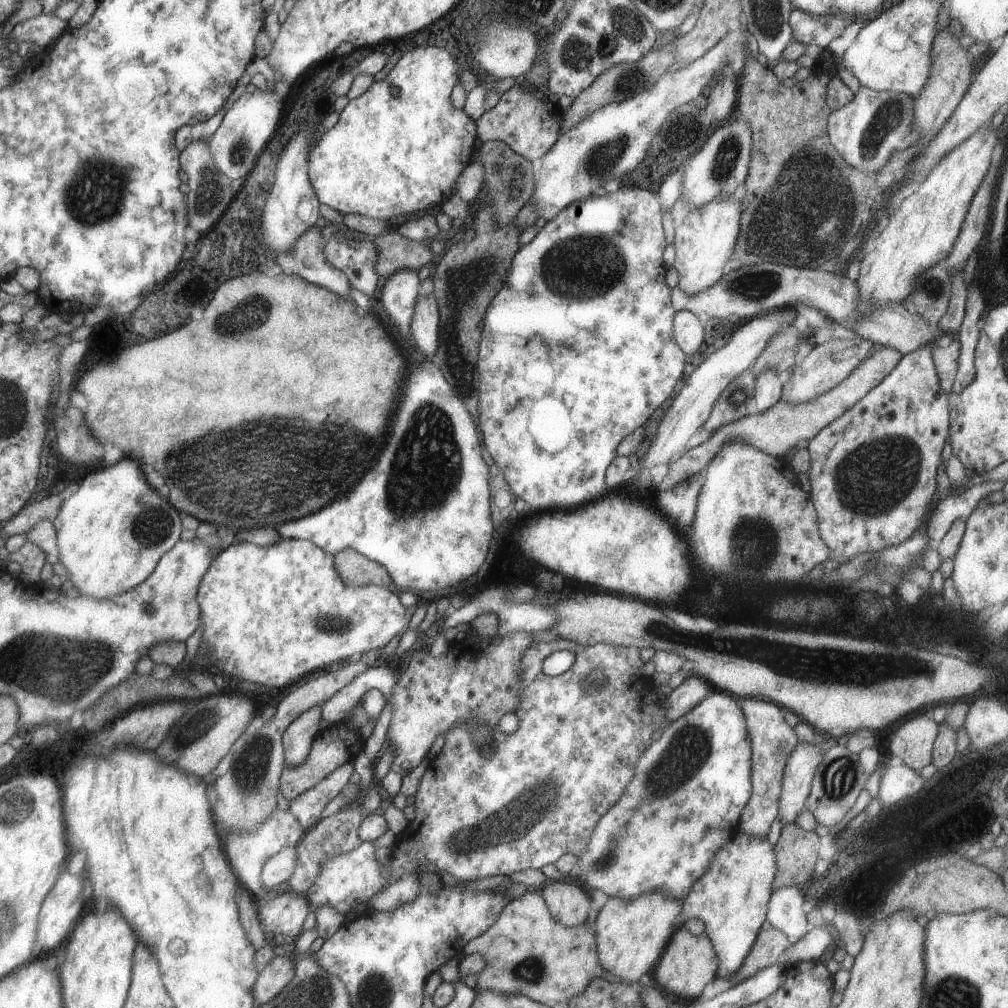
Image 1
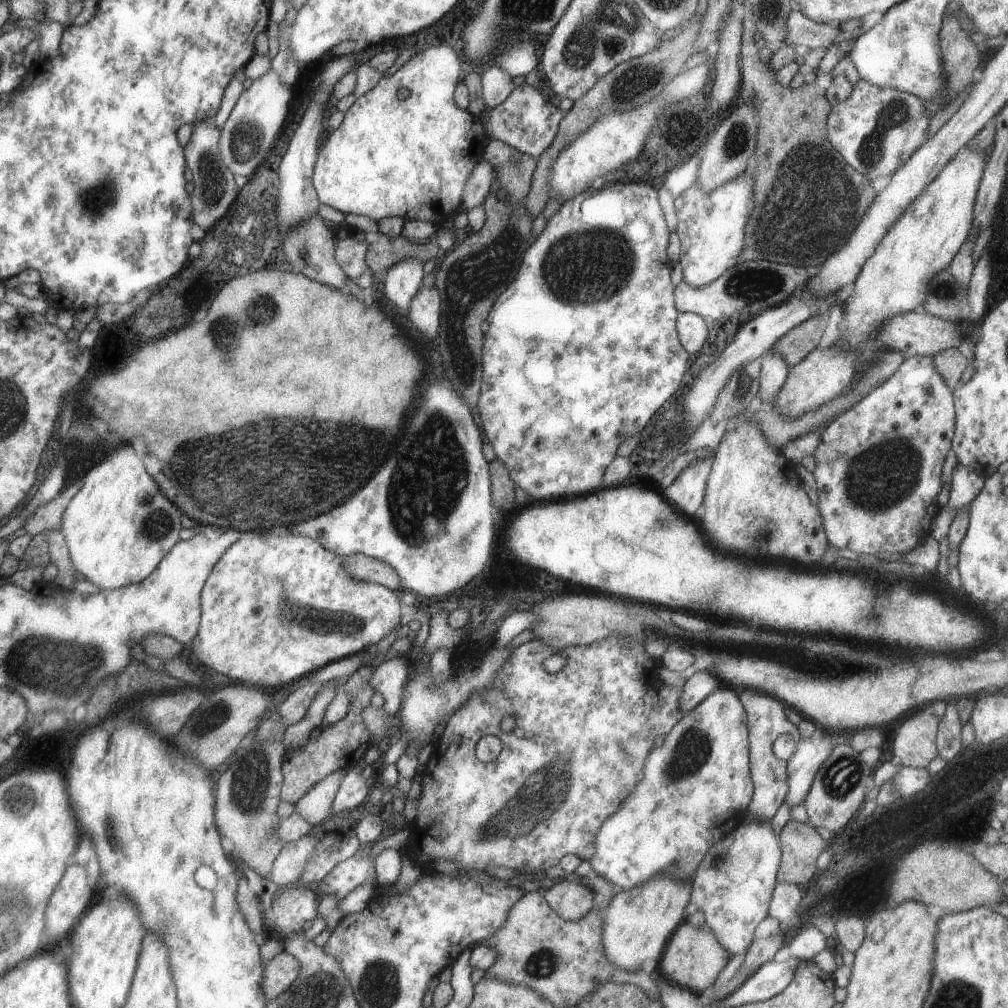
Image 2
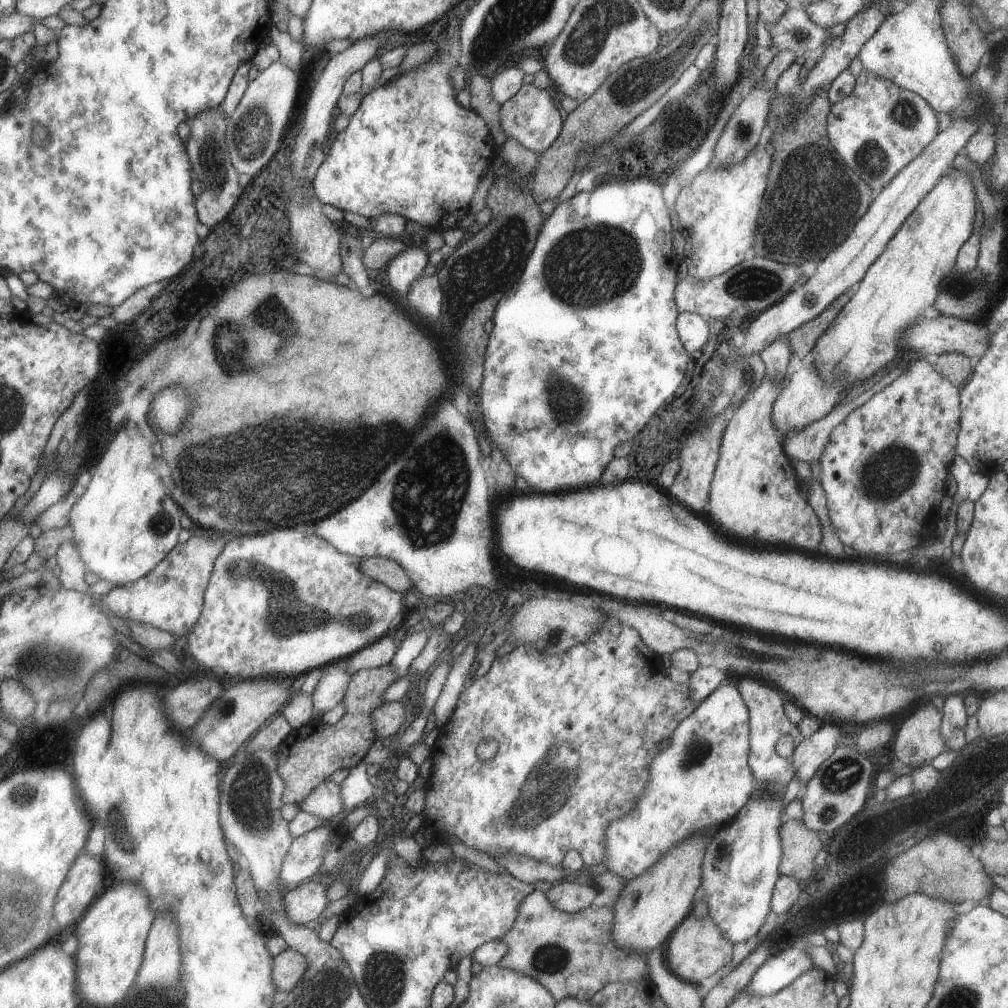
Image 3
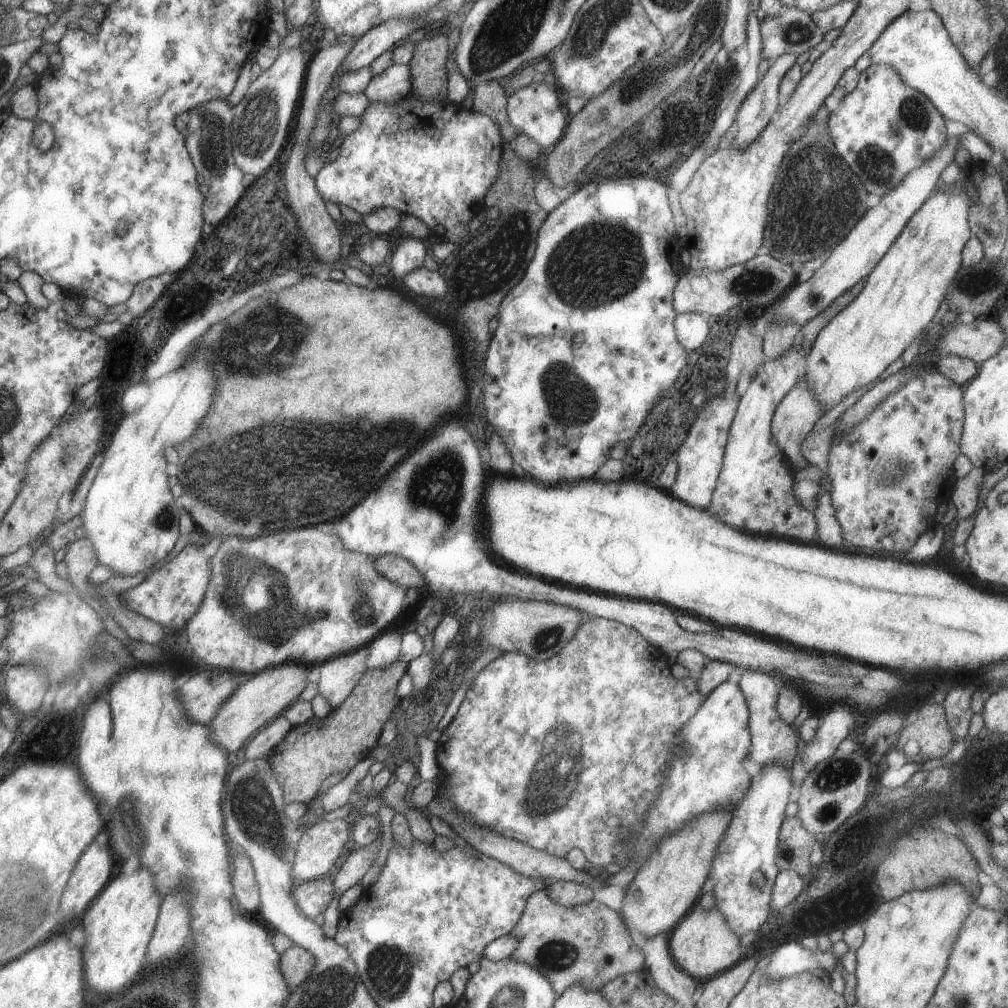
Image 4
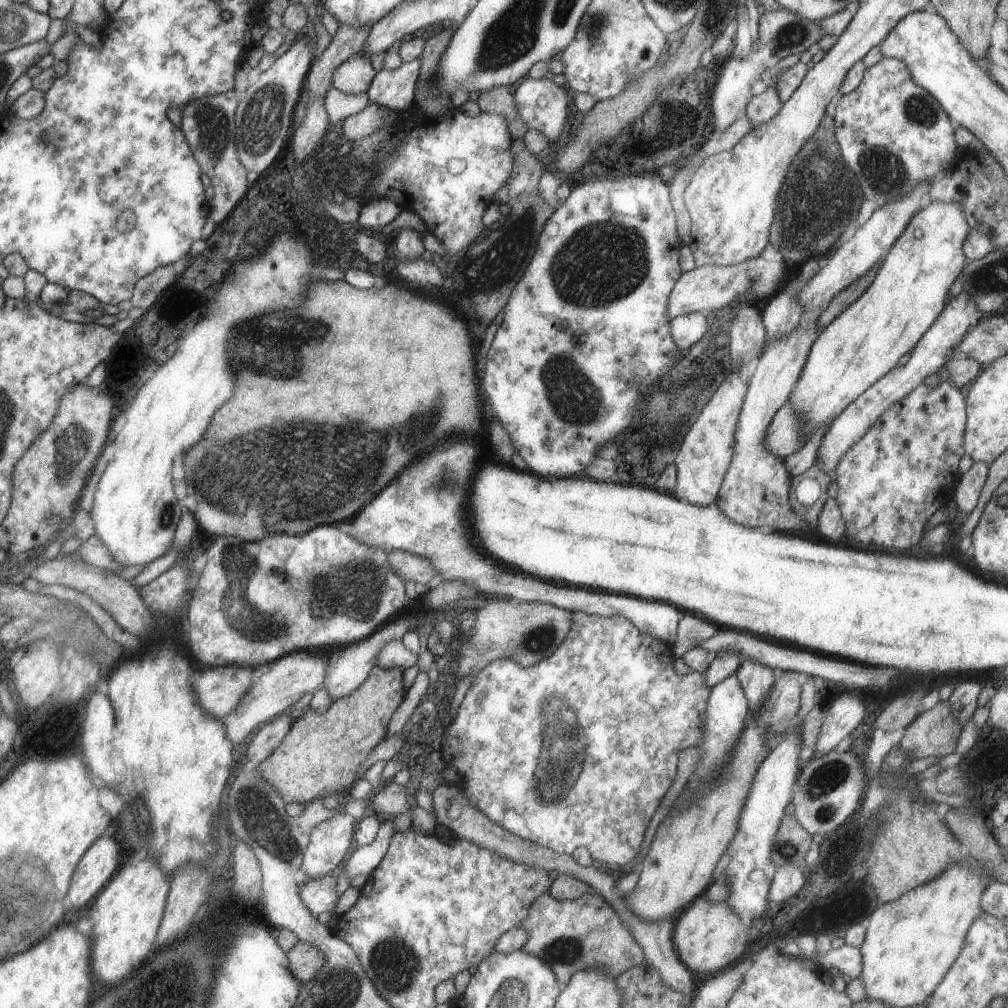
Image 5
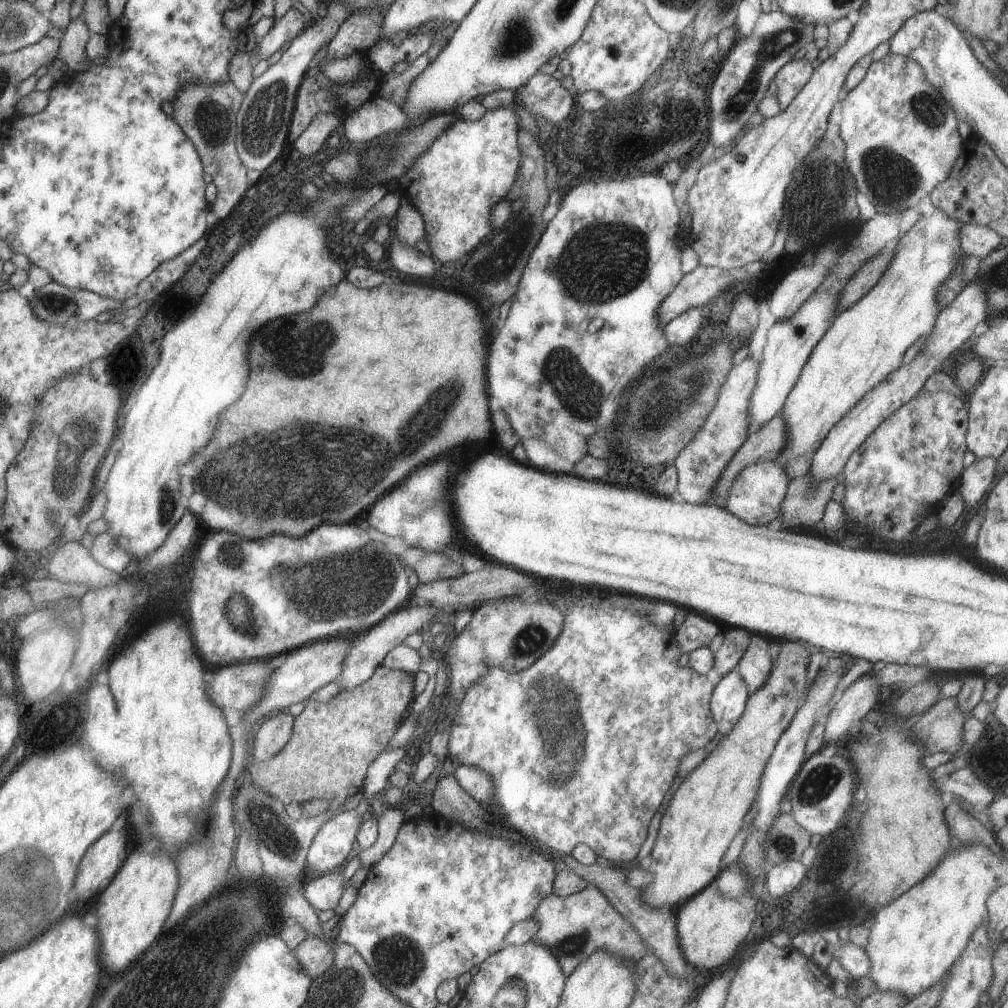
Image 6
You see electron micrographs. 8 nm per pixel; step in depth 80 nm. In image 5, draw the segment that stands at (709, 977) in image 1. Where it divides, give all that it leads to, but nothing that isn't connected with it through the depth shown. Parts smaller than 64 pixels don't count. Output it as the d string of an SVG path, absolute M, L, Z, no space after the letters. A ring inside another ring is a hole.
M702 894L676 916L674 923L674 946L677 948L680 960L694 974L711 976L742 958L750 925L741 921L726 901L713 903Z

